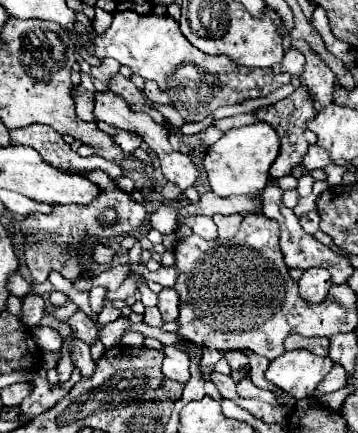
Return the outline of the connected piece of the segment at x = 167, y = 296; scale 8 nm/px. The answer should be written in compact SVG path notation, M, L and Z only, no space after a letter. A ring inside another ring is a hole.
M162 289L158 295L158 309L164 321L176 321L178 317L178 293L174 289Z

